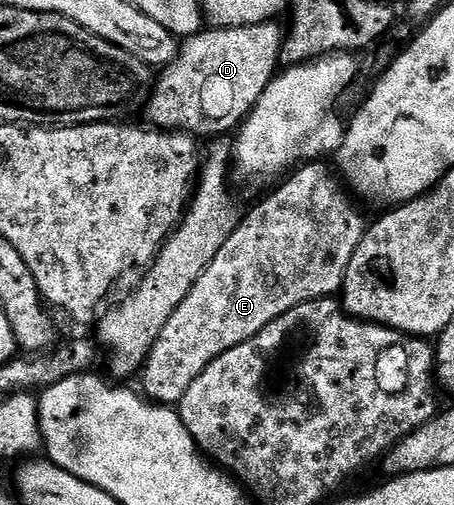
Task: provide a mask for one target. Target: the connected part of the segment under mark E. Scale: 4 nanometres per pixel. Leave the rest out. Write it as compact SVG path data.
M312 161L292 170L268 199L261 200L248 215L246 212L240 218L239 228L225 245L221 245L221 253L213 257L209 268L189 291L189 296L169 317L168 324L147 355L139 381L143 385L142 394L150 402L170 407L177 405L193 381L214 359L221 357L221 353L249 341L261 333L265 325L289 313L289 309L314 299L335 297L342 292L349 261L353 261L353 253L357 253L357 245L361 245L368 224L363 223L362 213L355 208L352 192L325 164Z

